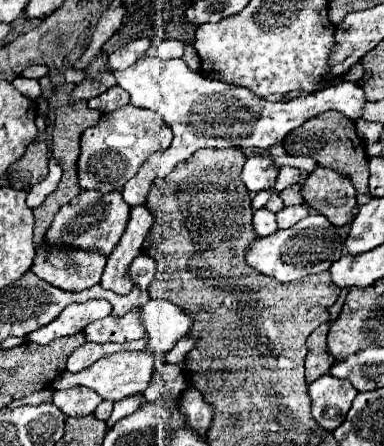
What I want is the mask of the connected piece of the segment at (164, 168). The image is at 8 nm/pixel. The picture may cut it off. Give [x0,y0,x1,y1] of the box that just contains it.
[114,57,368,205]

